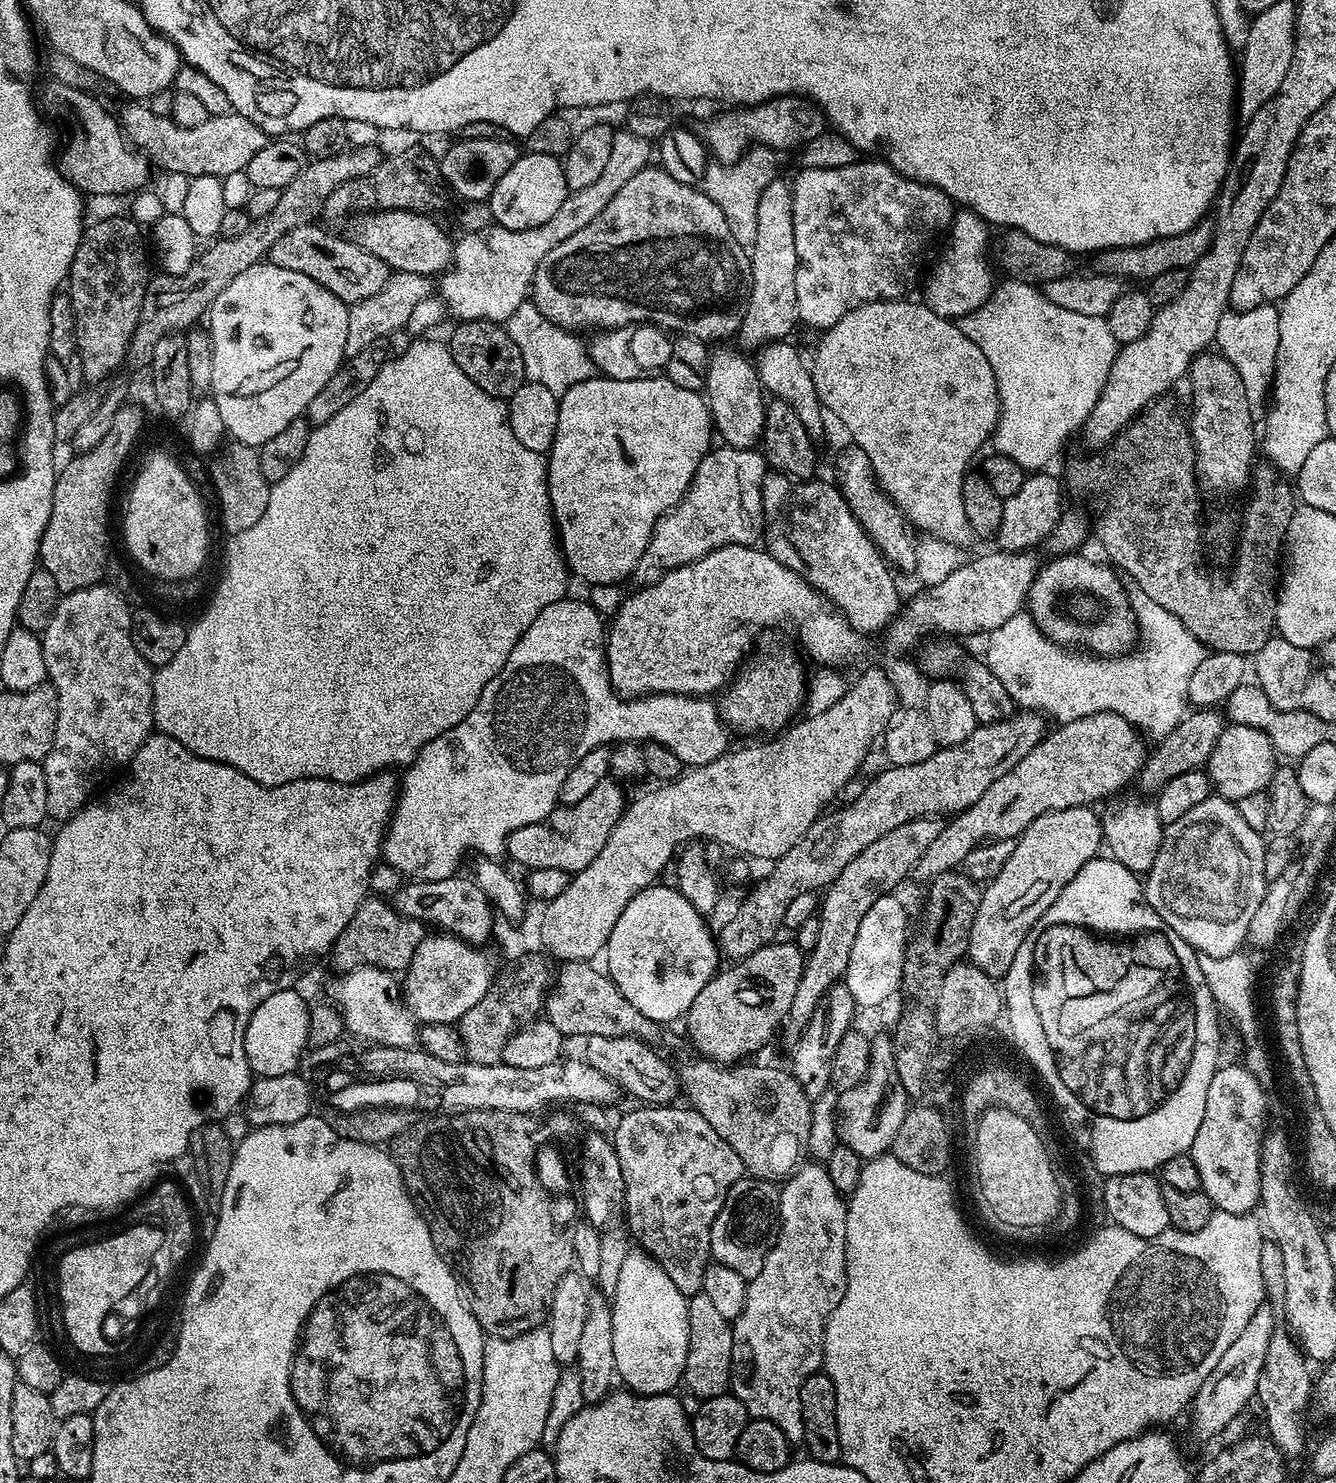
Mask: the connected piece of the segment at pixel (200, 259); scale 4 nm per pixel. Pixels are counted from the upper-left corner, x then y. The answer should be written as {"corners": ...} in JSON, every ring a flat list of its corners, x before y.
{"corners":[[376,144,358,146,357,148,349,146,337,156,322,158,321,160,309,159,304,168,298,171,298,174,291,179,289,184,280,189,280,197,274,206,274,210,270,210,270,214,265,214,263,218,252,220,245,232,228,234,222,238,225,240,217,239,215,242,209,243,209,248,205,252,203,249,197,255,193,264,184,274,178,274,177,276,153,275,149,279,148,289,144,295,138,324,132,334,132,340,128,343,127,363,132,363,134,367,142,368,142,370,147,369,152,356,152,348,159,339,172,333,179,333,181,330,191,329,195,325,192,323,203,312,205,315,211,309,212,303,220,298,222,292,234,282,234,278,238,278,238,274,242,274,242,270,250,270,250,266,261,263,267,257,270,246,274,246,274,242,278,242,278,238,282,238,282,234,287,234,289,230,295,230,298,226,306,226,313,223,317,219,316,215,323,210,324,203,335,194,336,188,342,187,343,184,349,183,348,185,351,185,353,182,362,179,362,177,371,174,380,165,382,159,382,152,379,152,378,149,379,147]]}

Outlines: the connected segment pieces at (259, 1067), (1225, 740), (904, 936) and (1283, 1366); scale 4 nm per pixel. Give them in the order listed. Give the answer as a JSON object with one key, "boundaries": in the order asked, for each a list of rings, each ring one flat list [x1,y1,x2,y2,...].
{"boundaries":[[[292,988,270,994,262,1006,254,1010,246,1026,246,1058,257,1077,290,1074,299,1069,308,1045,308,1019,310,1004]],[[1229,723,1222,738,1218,738,1218,746,1214,746,1214,754,1210,754,1206,771,1208,779,1212,781,1215,795,1235,802,1246,798,1246,794,1265,791,1277,767,1278,753,1262,729]],[[894,894,883,896,874,902,874,906,870,907,859,923,844,979,857,1007,864,1009,880,1006,895,992,897,995,903,985,905,950,910,939,910,928,908,932,908,914,897,898]],[[1284,1328,1272,1332,1266,1361,1262,1366,1256,1387,1256,1398,1266,1414,1266,1429,1269,1439,1275,1442,1287,1461,1300,1459,1306,1448,1306,1410,1313,1397,1313,1373,1310,1374,1307,1357,1292,1334]]]}

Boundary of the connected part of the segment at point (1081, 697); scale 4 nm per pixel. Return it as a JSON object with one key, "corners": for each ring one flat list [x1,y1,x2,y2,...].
{"corners":[[1143,594,1133,595,1131,601,1132,607,1136,609,1136,623,1142,643,1127,654,1085,654,1080,650,1069,650,1065,645,1056,644,1049,636,1045,636,1031,615,1021,614,987,633,986,662,1021,709,1043,713,1048,718,1053,716,1060,724,1074,722,1090,714,1113,712,1129,720,1141,733,1163,738,1170,734,1170,730,1174,730,1174,726,1183,722,1189,711,1190,678,1201,665,1206,649,1202,641,1194,638,1194,634,1190,634,1190,630,1186,630,1186,626,1182,626,1182,622,1174,618,1170,610,1166,610,1166,606,1160,606]]}

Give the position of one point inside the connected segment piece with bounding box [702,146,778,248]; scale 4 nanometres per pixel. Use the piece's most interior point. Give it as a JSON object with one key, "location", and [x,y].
{"location":[735,188]}

